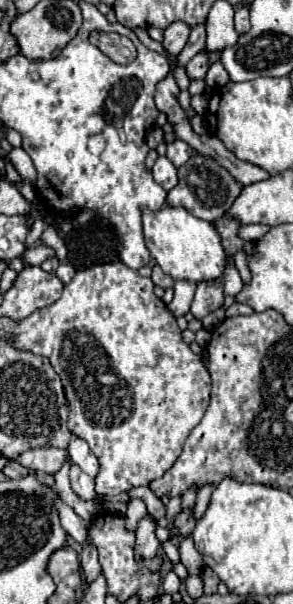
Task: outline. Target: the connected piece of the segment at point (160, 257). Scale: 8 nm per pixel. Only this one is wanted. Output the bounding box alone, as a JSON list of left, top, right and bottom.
[142,206,224,282]

